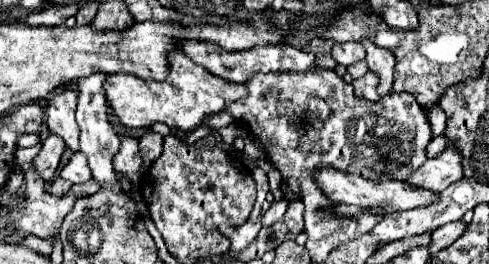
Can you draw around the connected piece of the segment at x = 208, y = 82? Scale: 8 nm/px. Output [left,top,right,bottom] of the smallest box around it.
[106,52,248,132]

